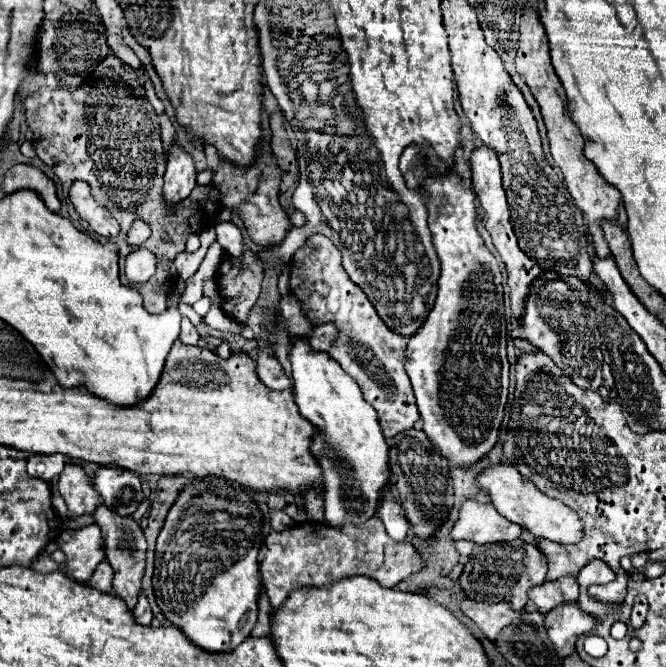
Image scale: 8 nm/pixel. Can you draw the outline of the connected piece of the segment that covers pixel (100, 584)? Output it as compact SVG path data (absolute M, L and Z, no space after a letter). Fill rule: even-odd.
M102 561L98 567L96 567L96 571L94 571L94 575L90 577L90 581L86 583L88 587L92 587L92 589L98 589L98 591L102 591L102 593L110 593L110 589L112 589L112 567L110 567L110 563L108 561Z

